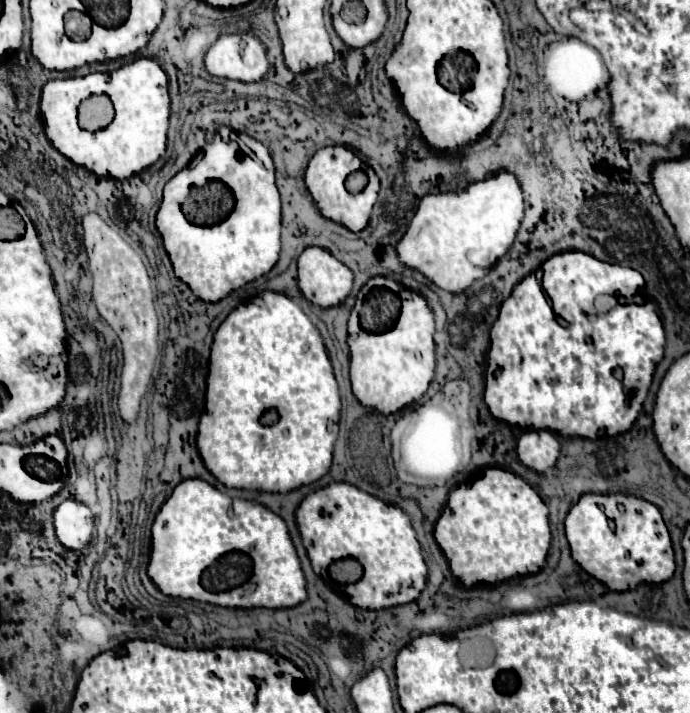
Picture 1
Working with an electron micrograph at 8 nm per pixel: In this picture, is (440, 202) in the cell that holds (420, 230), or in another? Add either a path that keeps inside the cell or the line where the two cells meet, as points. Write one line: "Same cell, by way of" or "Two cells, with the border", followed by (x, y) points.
Same cell, by way of (440, 223)

